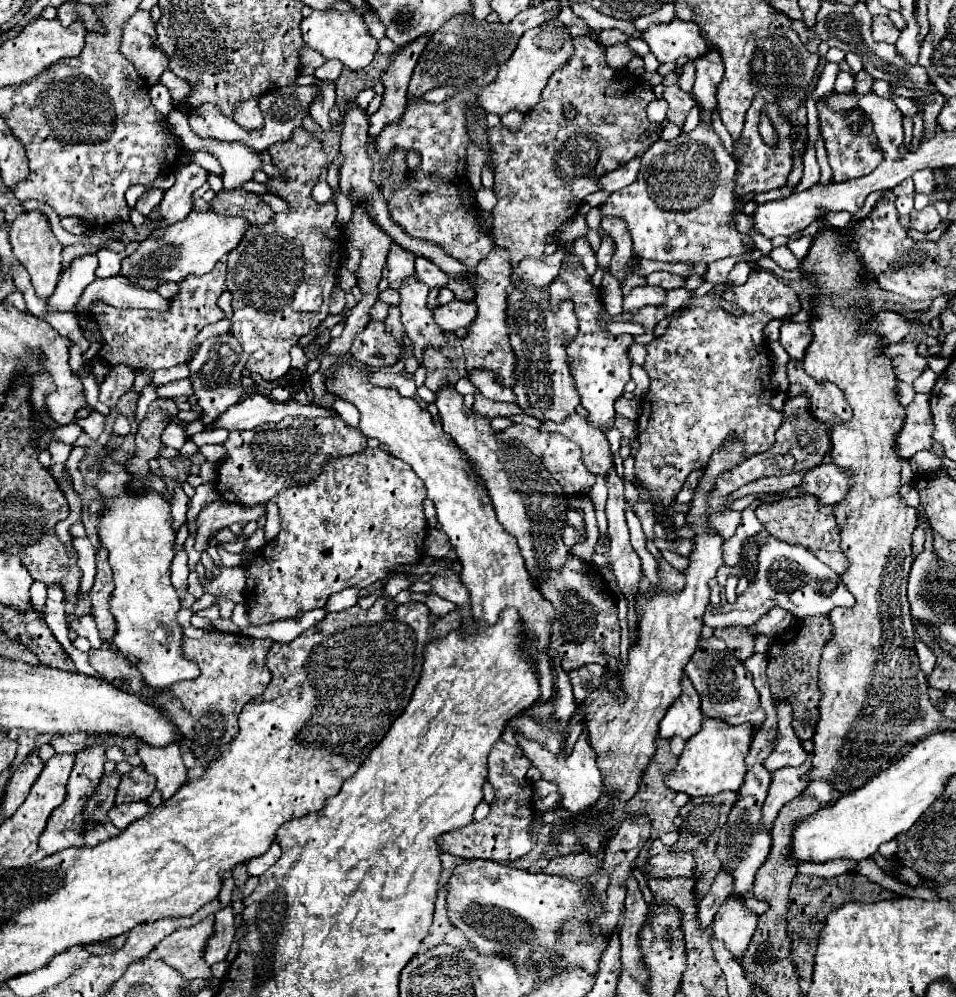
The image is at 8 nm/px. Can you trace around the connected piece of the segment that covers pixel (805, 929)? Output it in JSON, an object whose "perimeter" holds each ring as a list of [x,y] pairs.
{"perimeter":[[[847,872],[837,878],[815,878],[815,876],[801,876],[797,874],[791,882],[791,892],[789,892],[789,936],[793,938],[793,964],[797,968],[799,978],[811,980],[813,976],[813,964],[815,964],[815,950],[817,950],[817,938],[825,926],[825,918],[829,912],[835,908],[841,908],[847,902],[879,902],[879,900],[891,900],[899,898],[899,894],[889,892],[881,888],[879,884],[871,882],[869,878],[861,876],[859,872]]]}

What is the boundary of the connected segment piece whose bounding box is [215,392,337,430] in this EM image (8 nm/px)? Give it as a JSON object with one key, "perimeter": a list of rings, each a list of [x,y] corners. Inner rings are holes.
{"perimeter":[[[249,394],[243,402],[231,406],[219,422],[215,422],[215,428],[227,428],[227,430],[251,430],[259,424],[271,424],[281,422],[285,416],[305,416],[305,418],[323,418],[323,416],[337,416],[333,408],[323,408],[317,404],[299,404],[295,400],[289,402],[277,402],[263,394]]]}

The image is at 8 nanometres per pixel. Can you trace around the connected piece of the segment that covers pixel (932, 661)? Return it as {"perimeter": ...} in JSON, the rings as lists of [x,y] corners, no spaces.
{"perimeter":[[[917,642],[917,644],[915,644],[915,650],[917,650],[919,662],[921,662],[921,670],[929,676],[929,674],[935,670],[935,664],[937,664],[935,652],[933,652],[927,644],[923,644],[923,642]]]}

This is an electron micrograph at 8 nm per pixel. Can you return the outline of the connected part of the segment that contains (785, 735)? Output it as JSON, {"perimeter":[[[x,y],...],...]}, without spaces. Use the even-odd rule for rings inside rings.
{"perimeter":[[[777,702],[777,712],[779,712],[779,734],[777,734],[777,744],[775,750],[765,758],[765,768],[769,772],[775,772],[785,766],[799,766],[807,760],[807,752],[801,746],[801,740],[793,732],[793,714],[791,714],[791,704]]]}

